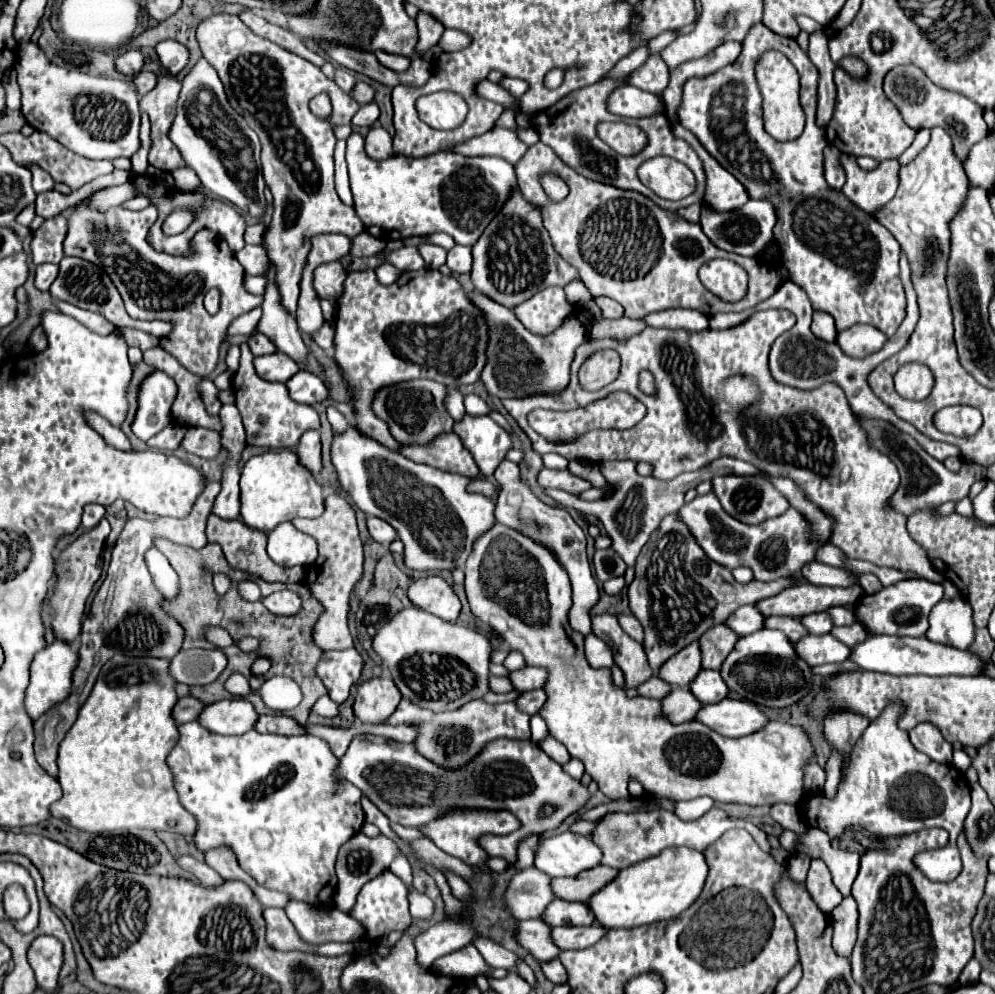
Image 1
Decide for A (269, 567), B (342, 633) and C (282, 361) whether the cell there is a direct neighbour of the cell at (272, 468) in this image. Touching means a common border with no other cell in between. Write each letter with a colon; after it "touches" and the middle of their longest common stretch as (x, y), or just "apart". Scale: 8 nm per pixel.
A: touches (251, 526)
B: touches (314, 517)
C: apart

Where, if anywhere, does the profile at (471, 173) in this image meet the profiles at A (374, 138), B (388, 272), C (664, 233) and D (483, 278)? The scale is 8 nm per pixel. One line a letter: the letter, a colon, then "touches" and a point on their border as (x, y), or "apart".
A: touches (373, 157)
B: apart
C: touches (516, 177)
D: touches (479, 237)

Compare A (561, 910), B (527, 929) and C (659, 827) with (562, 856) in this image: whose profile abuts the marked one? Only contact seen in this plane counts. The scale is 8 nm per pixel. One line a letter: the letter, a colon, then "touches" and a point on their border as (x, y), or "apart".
A: apart
B: apart
C: touches (599, 847)

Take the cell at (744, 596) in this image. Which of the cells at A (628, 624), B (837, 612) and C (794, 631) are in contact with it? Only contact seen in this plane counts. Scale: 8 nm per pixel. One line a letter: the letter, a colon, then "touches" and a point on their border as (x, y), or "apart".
A: touches (639, 623)
B: apart
C: apart

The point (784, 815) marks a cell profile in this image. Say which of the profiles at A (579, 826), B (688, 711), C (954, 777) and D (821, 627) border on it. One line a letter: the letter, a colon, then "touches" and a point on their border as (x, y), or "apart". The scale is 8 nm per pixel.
A: apart
B: apart
C: touches (800, 816)
D: apart

